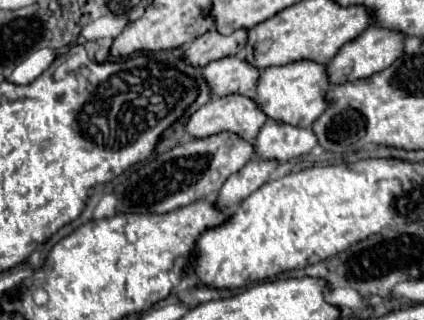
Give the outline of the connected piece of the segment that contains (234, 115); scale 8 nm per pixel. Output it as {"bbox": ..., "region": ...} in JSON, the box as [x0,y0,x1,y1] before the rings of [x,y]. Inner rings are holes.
{"bbox":[184,95,266,141],"region":[[[244,95],[212,97],[204,107],[190,115],[184,131],[194,139],[212,137],[222,131],[236,133],[244,141],[252,141],[266,117],[258,105]]]}

